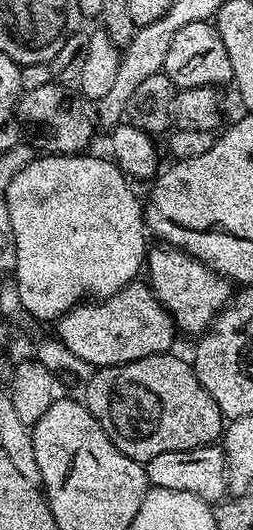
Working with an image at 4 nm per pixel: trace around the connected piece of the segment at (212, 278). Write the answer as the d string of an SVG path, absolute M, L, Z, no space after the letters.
M157 247L154 250L149 249L146 254L146 274L148 270L149 276L147 275L147 277L150 279L152 290L159 301L163 303L164 309L172 315L175 325L183 333L184 331L194 332L194 334L203 333L208 329L209 323L215 317L217 311L220 310L221 306L229 301L230 293L228 294L228 289L230 289L230 283L228 279L221 278L213 270L209 270L201 262L197 262L195 258L191 258L189 254L177 250L175 247Z

